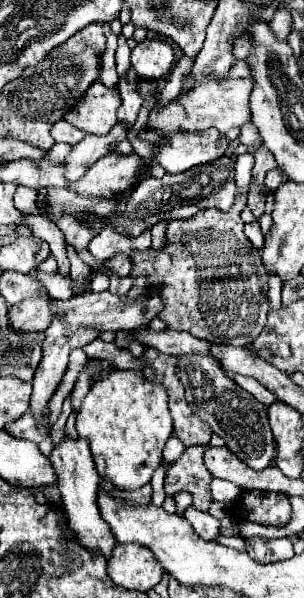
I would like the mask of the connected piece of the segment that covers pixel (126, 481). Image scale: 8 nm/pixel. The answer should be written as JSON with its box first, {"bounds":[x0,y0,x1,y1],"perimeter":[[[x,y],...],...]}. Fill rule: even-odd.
{"bounds":[77,369,173,489],"perimeter":[[[115,369],[115,373],[105,373],[91,385],[79,407],[77,433],[89,441],[91,455],[101,477],[111,479],[119,489],[139,489],[151,481],[153,471],[161,463],[163,445],[173,433],[173,421],[167,407],[167,391],[161,385],[155,385],[155,381],[143,381],[141,371]]]}

